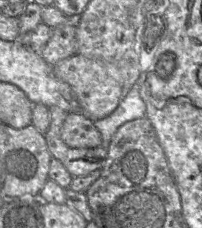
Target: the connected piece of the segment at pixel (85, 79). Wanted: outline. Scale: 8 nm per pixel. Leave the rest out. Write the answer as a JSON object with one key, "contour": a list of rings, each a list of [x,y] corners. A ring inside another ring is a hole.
{"contour":[[[74,54],[55,63],[52,68],[55,76],[68,83],[72,88],[78,101],[79,110],[93,121],[111,114],[125,94],[121,85],[121,72],[112,63]]]}

